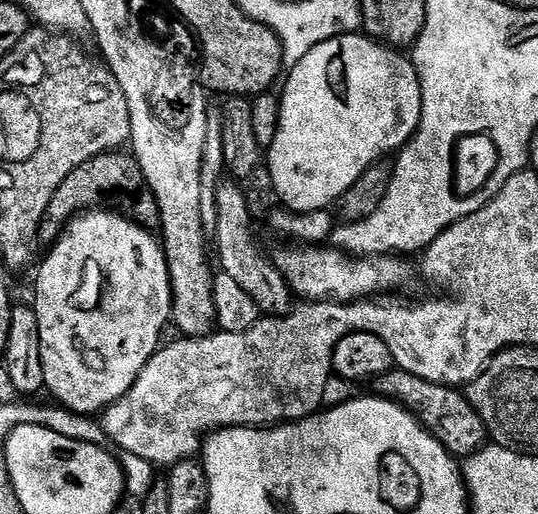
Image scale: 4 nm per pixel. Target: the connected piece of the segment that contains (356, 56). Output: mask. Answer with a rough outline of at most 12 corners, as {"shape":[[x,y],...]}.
{"shape":[[312,47],[280,92],[270,185],[329,210],[422,114],[405,52]]}

